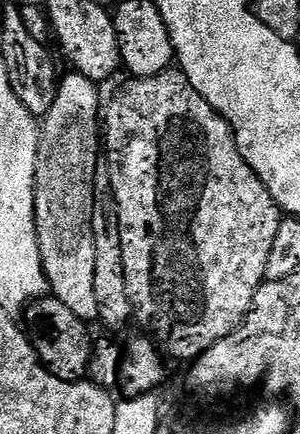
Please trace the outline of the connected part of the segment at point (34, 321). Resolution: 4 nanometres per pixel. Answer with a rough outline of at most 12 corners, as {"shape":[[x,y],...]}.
{"shape":[[35,299],[24,330],[60,381],[90,370],[91,328],[64,301]]}

